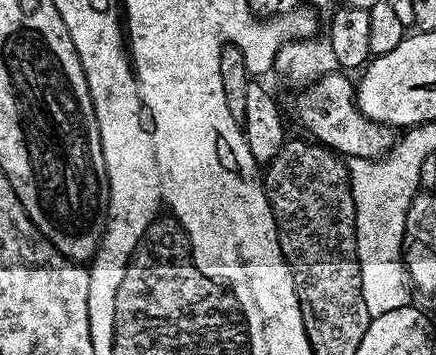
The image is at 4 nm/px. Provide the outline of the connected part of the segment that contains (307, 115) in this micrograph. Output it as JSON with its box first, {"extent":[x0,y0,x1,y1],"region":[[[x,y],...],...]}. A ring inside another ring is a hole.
{"extent":[298,71,397,158],"region":[[[342,71],[325,73],[317,81],[311,81],[298,97],[298,121],[307,129],[309,136],[319,144],[332,149],[345,158],[385,157],[397,144],[397,132],[379,121],[369,121],[358,110],[356,85]]]}

